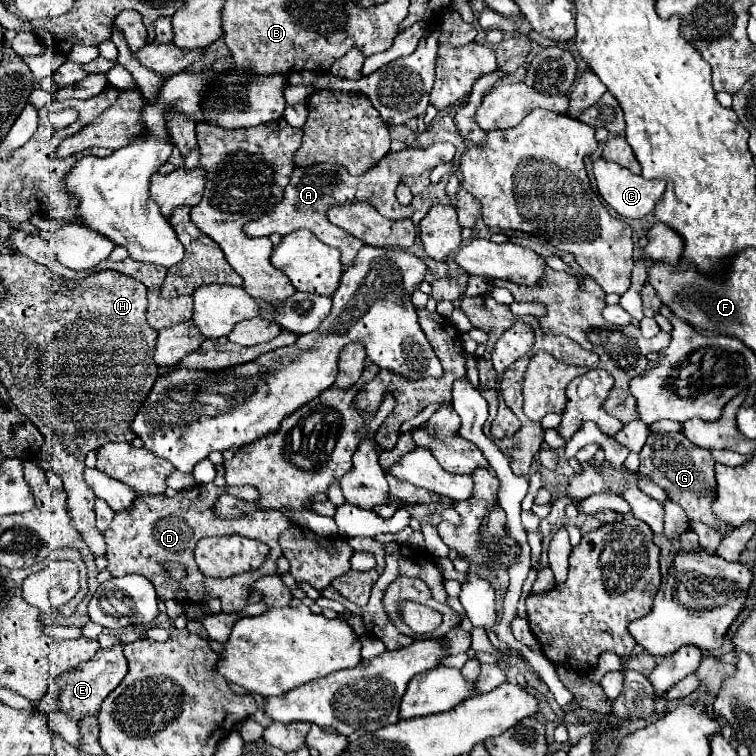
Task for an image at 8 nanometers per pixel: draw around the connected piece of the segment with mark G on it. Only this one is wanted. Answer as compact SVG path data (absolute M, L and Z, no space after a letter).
M653 432L649 434L643 450L639 452L641 466L639 476L653 480L657 486L661 486L673 502L677 502L689 516L689 520L701 520L713 528L717 528L721 534L725 534L729 528L719 522L711 512L711 502L715 498L715 460L709 450L693 446L683 432Z

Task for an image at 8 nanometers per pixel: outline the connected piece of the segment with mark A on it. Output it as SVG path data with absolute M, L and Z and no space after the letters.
M441 142L441 144L433 144L433 146L425 148L425 150L405 148L401 152L391 152L377 166L369 168L361 176L351 176L343 166L329 164L329 162L313 164L313 166L307 166L307 168L295 168L293 174L291 174L291 182L285 188L283 200L269 214L265 214L263 218L247 222L243 226L243 230L245 230L247 236L255 238L255 236L271 236L271 234L285 236L285 234L289 234L293 230L307 228L321 242L339 248L341 254L345 256L345 266L351 266L357 252L361 250L363 242L353 238L351 234L345 234L345 230L333 226L327 220L327 208L331 204L341 204L341 202L367 201L371 202L379 212L383 212L383 216L391 220L411 216L413 208L411 206L401 206L395 200L397 184L403 180L403 176L415 176L415 174L421 174L425 170L431 170L431 168L435 168L435 166L439 166L443 162L451 162L451 160L453 160L453 144Z

